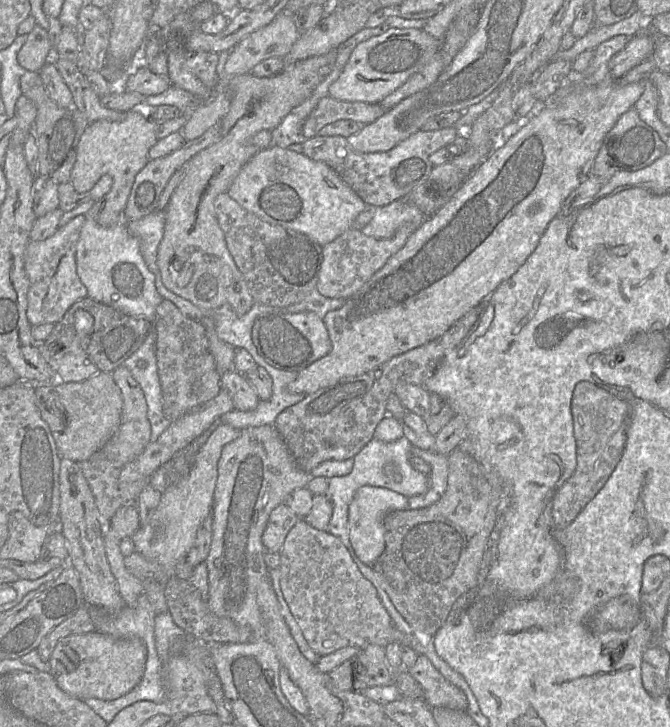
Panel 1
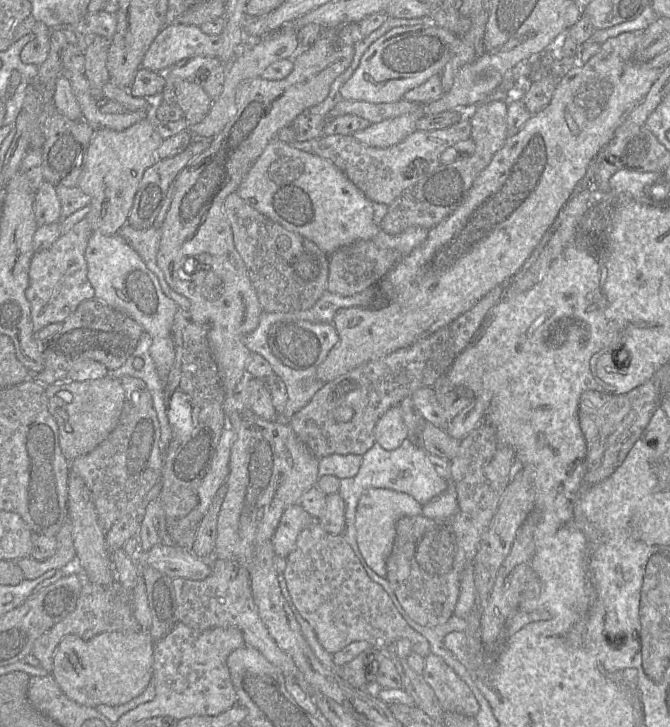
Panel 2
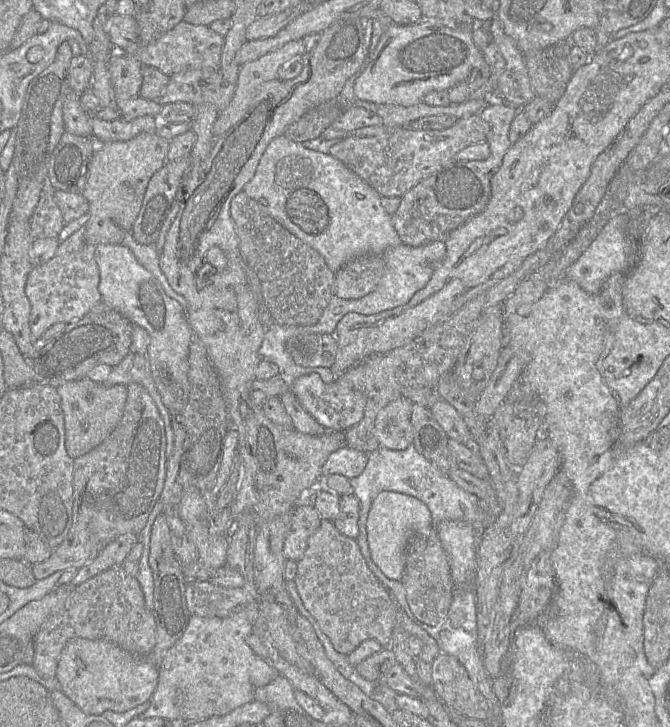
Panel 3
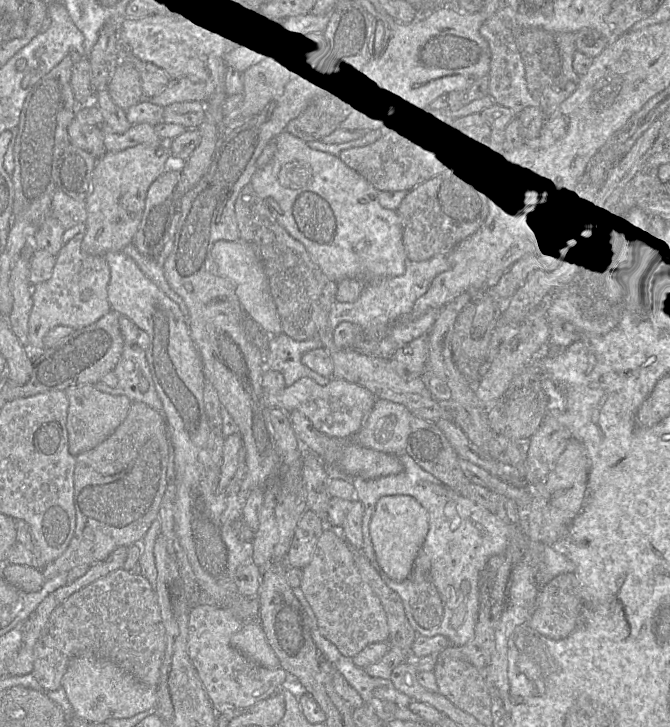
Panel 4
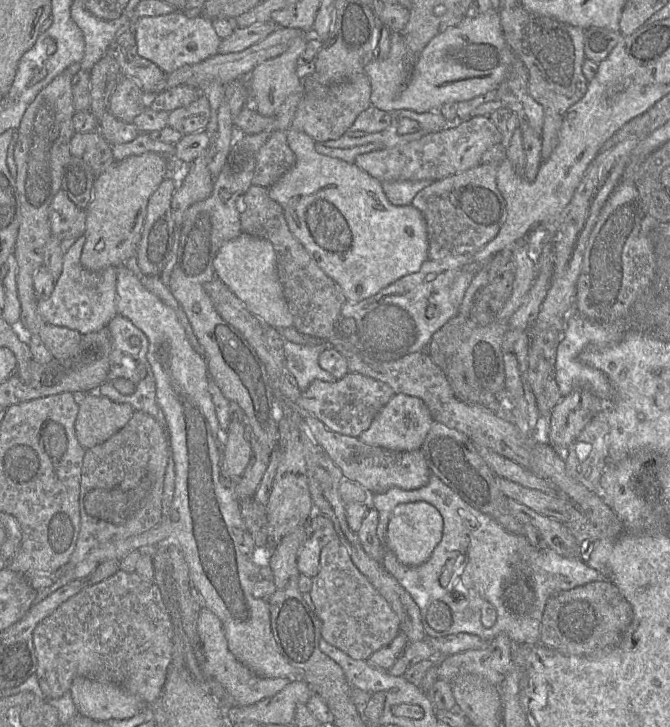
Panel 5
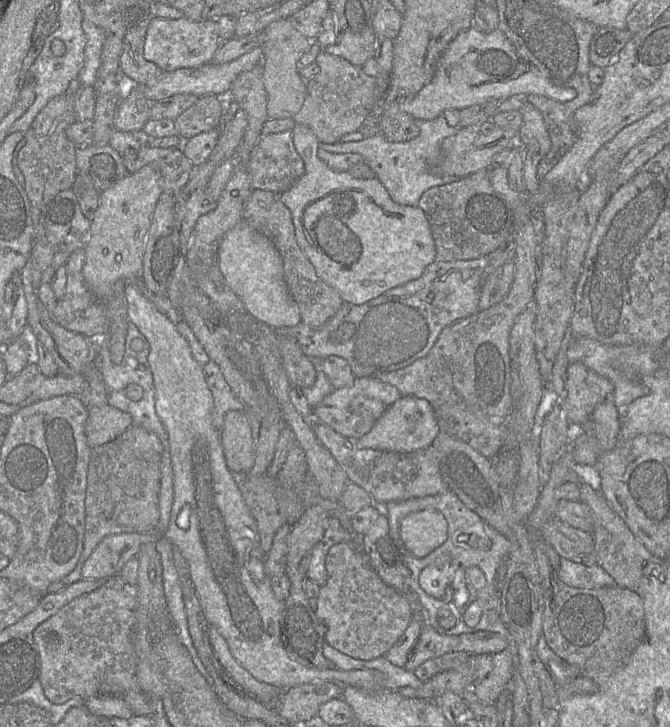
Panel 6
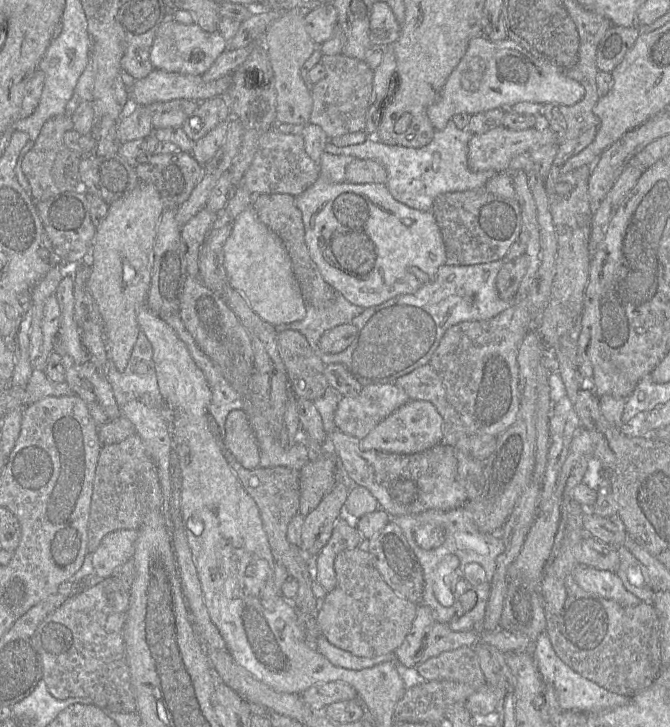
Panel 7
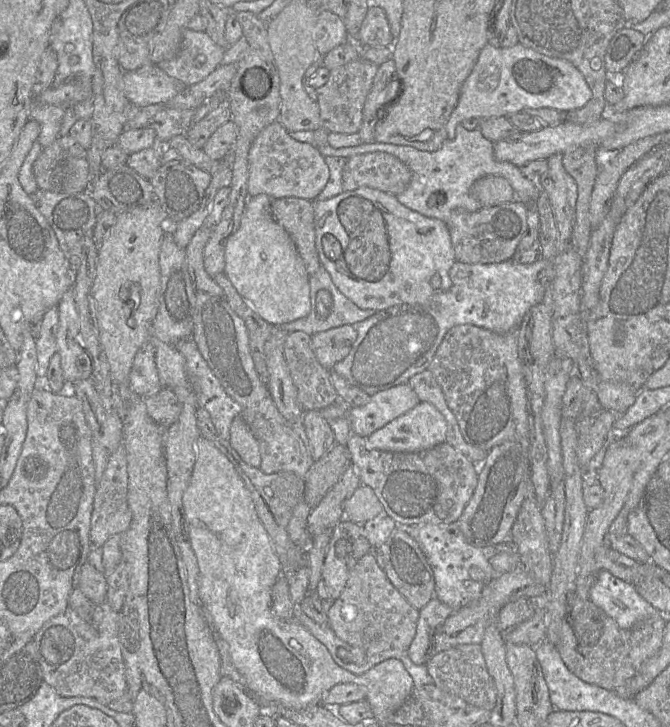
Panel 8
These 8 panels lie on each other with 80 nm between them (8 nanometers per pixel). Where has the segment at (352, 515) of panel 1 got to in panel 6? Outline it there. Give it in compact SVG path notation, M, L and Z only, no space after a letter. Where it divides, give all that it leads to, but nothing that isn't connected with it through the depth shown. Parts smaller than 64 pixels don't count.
M432 509L408 514L399 526L405 549L417 558L424 558L440 547L447 538L447 522Z

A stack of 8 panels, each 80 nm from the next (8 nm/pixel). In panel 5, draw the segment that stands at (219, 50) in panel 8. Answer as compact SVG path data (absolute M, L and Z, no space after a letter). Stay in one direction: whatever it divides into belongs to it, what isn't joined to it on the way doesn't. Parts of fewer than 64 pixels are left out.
M182 11L154 17L142 17L135 23L137 52L155 63L166 75L191 64L200 63L216 54L221 43L212 20L203 16L189 18Z

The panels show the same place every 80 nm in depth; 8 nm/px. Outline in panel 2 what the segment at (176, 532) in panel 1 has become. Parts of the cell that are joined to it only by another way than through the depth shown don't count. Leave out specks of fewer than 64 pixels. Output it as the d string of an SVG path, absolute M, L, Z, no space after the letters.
M223 429L210 468L197 490L197 508L203 513L203 516L207 512L217 490L226 480L231 445L235 438L236 432L234 430Z

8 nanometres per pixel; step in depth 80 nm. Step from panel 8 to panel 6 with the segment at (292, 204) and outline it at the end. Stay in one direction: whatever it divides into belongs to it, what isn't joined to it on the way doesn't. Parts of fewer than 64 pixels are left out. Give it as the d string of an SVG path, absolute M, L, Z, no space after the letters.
M254 189L244 207L243 220L257 232L269 238L279 251L283 262L284 279L299 308L301 323L311 328L318 328L325 324L334 316L344 300L335 289L321 280L316 274L315 267L302 252L296 240L291 212L281 201L280 194Z

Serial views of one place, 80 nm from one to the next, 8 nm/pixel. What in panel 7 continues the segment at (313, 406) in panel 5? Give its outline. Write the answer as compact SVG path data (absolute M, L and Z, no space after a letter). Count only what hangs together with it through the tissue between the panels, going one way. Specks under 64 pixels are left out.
M370 384L356 397L341 397L334 414L336 429L364 439L383 419L410 399L395 384Z

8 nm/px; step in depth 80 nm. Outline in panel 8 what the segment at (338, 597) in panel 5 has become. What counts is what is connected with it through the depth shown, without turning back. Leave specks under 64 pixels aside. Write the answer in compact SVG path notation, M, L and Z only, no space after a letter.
M373 552L364 555L350 570L340 597L327 611L327 626L347 644L374 654L385 650L407 650L416 632L419 610L391 584Z

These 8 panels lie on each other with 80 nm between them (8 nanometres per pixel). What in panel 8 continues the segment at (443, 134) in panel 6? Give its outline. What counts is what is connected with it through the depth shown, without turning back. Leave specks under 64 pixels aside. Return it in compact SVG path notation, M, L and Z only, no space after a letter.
M459 124L454 139L447 139L442 147L434 152L419 151L410 146L372 142L353 147L332 148L324 145L318 148L320 154L327 156L350 158L360 154L382 152L391 154L402 161L412 173L407 188L397 196L399 203L405 207L444 223L453 210L462 209L474 212L481 208L479 202L470 194L472 184L485 176L499 176L508 181L518 200L534 209L541 188L524 175L522 170L513 163L497 161L494 157L493 143L486 139L479 129L469 131Z

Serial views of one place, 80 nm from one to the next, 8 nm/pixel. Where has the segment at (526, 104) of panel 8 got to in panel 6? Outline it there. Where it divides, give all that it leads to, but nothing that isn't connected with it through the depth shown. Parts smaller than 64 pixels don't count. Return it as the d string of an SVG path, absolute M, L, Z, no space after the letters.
M472 26L451 41L437 63L432 80L413 99L405 101L402 110L416 119L432 120L448 109L461 110L492 98L505 100L530 94L568 102L577 92L574 88L553 84L537 67L522 60L499 28L484 33Z

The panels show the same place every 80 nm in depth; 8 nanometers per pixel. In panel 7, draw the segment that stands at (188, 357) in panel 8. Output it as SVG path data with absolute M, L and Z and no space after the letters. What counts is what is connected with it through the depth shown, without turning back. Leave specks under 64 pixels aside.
M166 314L159 317L186 344L193 361L203 372L212 394L211 402L208 406L208 413L217 423L221 436L223 437L225 433L225 421L228 414L233 410L244 411L244 400L242 396L232 387L212 360L199 348L178 314Z

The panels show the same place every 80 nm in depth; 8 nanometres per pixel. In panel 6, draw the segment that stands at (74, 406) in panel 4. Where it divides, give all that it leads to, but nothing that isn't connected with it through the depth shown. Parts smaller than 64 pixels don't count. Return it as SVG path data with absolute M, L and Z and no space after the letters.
M109 403L87 409L85 435L87 444L91 448L115 440L133 424L130 414L111 406Z

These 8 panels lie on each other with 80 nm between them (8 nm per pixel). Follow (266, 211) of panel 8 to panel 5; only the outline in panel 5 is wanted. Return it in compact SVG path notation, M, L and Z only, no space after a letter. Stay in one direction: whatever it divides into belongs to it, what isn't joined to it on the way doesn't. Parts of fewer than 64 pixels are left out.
M241 233L219 248L213 265L216 276L245 304L250 313L276 329L293 327L293 316L278 278L275 250L268 240Z

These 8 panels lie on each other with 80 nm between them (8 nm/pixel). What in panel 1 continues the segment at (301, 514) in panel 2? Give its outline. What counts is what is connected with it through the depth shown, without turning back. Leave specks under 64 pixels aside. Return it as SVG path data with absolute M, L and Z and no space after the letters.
M285 504L274 508L262 535L262 542L266 550L279 554L288 532L299 520L297 514Z

